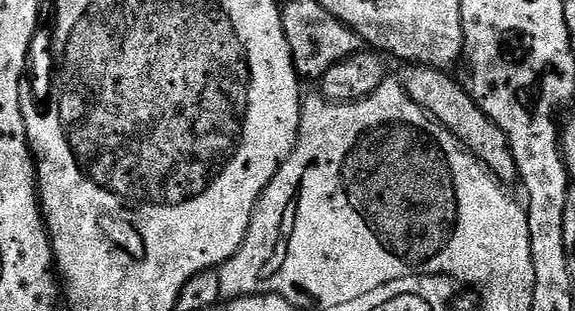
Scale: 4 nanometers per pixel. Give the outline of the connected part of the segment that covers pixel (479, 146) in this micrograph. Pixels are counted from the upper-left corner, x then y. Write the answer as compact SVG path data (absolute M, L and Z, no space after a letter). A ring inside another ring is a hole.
M407 64L402 68L403 75L398 75L397 81L426 114L440 122L463 145L463 149L468 150L487 169L496 182L519 182L517 160L513 160L513 152L509 148L505 132L501 132L501 128L497 128L497 124L493 124L493 120L489 120L489 116L485 116L481 108L477 108L458 77L450 78L452 75L448 71L434 70L431 66Z

